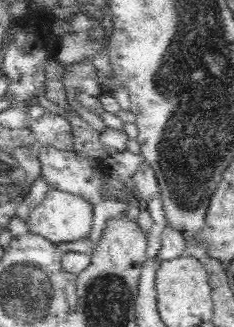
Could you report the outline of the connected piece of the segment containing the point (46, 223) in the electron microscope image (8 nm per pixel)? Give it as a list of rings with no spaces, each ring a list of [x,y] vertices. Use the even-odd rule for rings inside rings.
[[[51,189],[47,196],[30,213],[26,220],[29,231],[50,242],[74,242],[87,239],[93,226],[93,203],[72,192]]]

